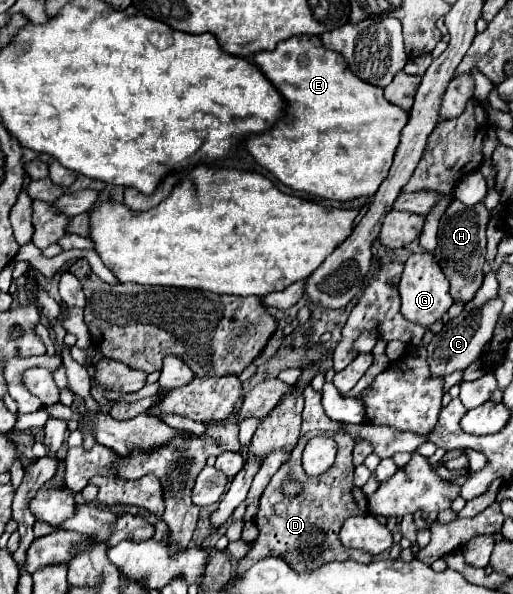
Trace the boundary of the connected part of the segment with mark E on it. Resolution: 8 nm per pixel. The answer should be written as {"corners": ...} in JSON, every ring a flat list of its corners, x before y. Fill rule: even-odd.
{"corners":[[298,35,298,37,292,37,292,39,286,39,282,41,274,51,260,51,252,57,252,61,262,69,262,73,274,83,274,87,284,95,286,103,288,103,288,121,282,121,278,123,274,129,262,133,262,135,254,135,254,137,248,137,246,139,246,149,252,153,252,157,262,165,266,167,268,171,272,171,284,185,296,189,296,191,306,191,306,193,312,193,312,195,318,195,318,197,324,197,324,199,332,199,332,201,352,201,352,199,358,199,358,197,374,197,378,187,382,185,382,181,388,177,388,171,392,167,392,159,394,159,394,153,398,149,398,143,400,143,400,131,402,127,408,123,408,113,392,103,388,103,382,95,382,87,376,87,376,85,370,85,362,79,358,79,346,65,346,59,336,53,336,51,330,51,324,47,324,43,320,41,318,35]]}

